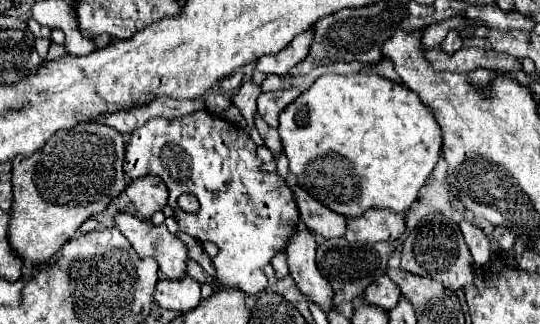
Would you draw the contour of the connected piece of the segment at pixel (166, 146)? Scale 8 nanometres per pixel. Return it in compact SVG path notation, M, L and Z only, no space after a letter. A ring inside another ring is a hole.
M197 111L179 119L151 119L143 127L135 129L129 135L123 161L123 171L129 175L129 179L137 179L141 175L157 175L165 181L169 189L169 205L175 209L181 231L199 241L213 241L219 247L219 257L213 259L217 281L227 289L243 291L247 297L267 287L263 267L271 263L277 251L285 249L287 239L299 221L299 211L291 189L285 185L285 179L281 179L277 173L263 173L255 149L257 145L241 127L231 125L221 117L209 115L207 111ZM183 193L197 195L201 203L201 209L197 213L187 213L177 205L177 197Z

